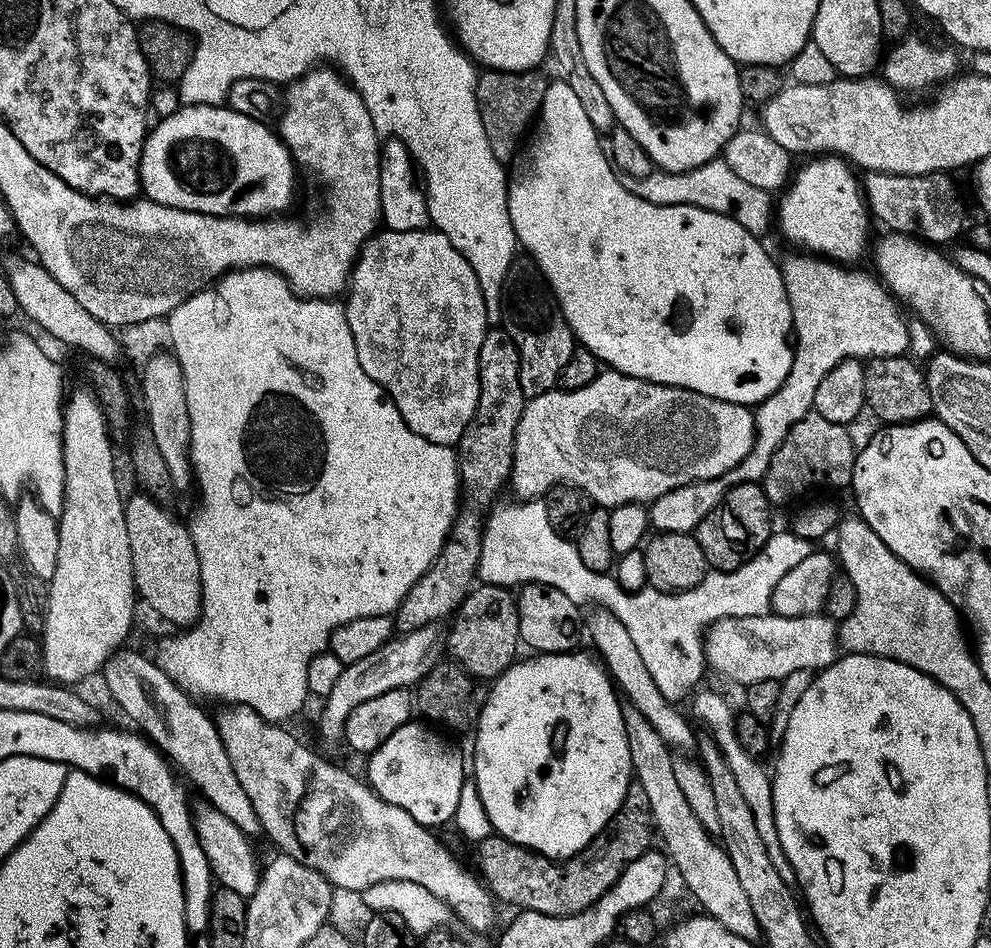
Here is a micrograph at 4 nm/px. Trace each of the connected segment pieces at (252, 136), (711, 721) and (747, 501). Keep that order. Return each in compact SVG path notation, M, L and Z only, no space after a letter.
M184 104L173 116L155 121L140 152L140 183L147 199L162 206L211 216L272 218L284 214L296 192L298 165L283 140L263 120L246 118L218 104Z
M699 689L692 697L692 712L693 719L705 726L707 733L718 746L720 752L725 758L726 764L730 772L734 775L736 786L740 789L744 802L748 804L754 816L755 825L758 835L760 835L768 857L772 862L772 866L776 868L780 878L789 885L793 885L796 881L793 867L790 866L789 859L786 858L785 851L782 850L781 839L778 838L776 815L773 810L773 792L771 775L768 770L764 770L757 760L757 757L752 756L744 750L740 744L737 735L735 734L735 711L732 712L727 700L720 694L712 690Z
M759 483L739 484L724 495L722 502L702 518L695 530L698 546L706 558L709 569L717 572L733 572L742 566L751 556L760 551L774 531L772 512L763 487Z

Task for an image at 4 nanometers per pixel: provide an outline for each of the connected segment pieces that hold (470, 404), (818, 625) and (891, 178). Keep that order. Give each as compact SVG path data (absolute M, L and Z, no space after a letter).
M431 227L405 232L380 230L366 241L356 257L347 296L344 313L350 334L354 334L354 350L358 350L362 370L388 392L414 434L435 444L459 445L478 406L478 350L482 350L482 338L490 327L482 286L478 286L478 274L474 274L470 262L454 250L446 234Z
M775 614L726 618L713 624L704 638L707 667L741 686L767 680L782 681L796 670L823 670L837 658L838 624L826 614L798 618Z
M864 172L862 191L869 213L885 224L885 229L915 236L932 246L948 244L964 228L964 204L951 175L934 172L930 176L895 176L885 172Z

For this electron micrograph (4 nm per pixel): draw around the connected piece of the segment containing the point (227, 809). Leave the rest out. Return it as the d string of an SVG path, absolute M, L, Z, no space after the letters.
M119 649L102 669L104 684L113 702L179 769L182 776L184 771L183 779L189 785L192 783L204 795L201 797L207 803L222 810L222 814L226 814L226 818L230 818L230 822L234 822L234 826L238 826L238 830L250 838L259 837L262 832L260 819L258 814L254 814L254 806L250 806L250 798L246 798L246 790L242 790L242 782L238 782L238 774L234 774L234 766L230 766L230 754L226 754L226 746L216 728L215 719L211 715L208 717L196 705L199 703L178 687L149 655L146 657L126 649Z

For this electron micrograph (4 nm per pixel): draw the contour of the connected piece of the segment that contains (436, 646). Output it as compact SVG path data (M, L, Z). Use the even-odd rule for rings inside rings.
M440 624L422 626L413 632L403 633L399 638L388 640L378 650L374 650L374 654L358 658L358 662L345 664L334 690L330 690L321 703L324 705L320 708L320 736L326 743L344 740L344 724L359 704L370 702L370 698L378 698L378 694L386 694L386 690L415 689L430 674L432 667L441 663L445 655L446 632Z

